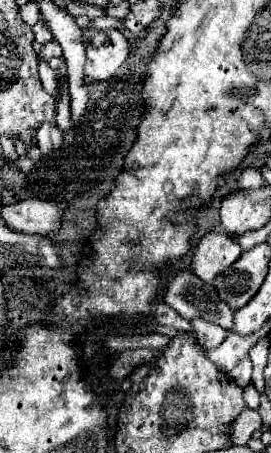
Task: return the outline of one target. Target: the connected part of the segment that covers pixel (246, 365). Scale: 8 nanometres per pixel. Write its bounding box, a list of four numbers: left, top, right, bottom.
[229,356,252,386]

